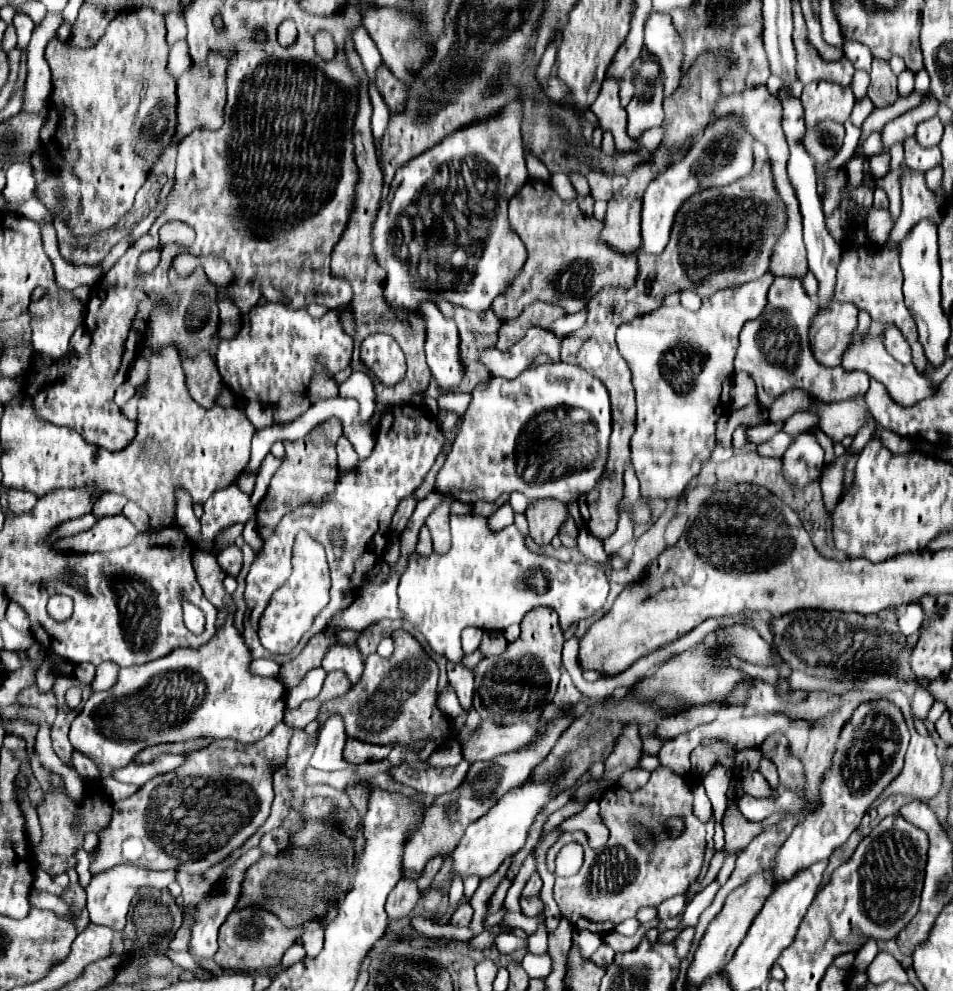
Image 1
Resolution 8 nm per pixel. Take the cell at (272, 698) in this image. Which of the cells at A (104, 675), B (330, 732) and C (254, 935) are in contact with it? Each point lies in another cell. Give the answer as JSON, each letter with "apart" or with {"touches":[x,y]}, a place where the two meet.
{"A":{"touches":[112,686]},"B":"apart","C":"apart"}

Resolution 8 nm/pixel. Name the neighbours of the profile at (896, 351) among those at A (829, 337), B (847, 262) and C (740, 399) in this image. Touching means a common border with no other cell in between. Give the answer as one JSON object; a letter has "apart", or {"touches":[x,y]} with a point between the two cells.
{"A":"apart","B":{"touches":[905,338]},"C":"apart"}

